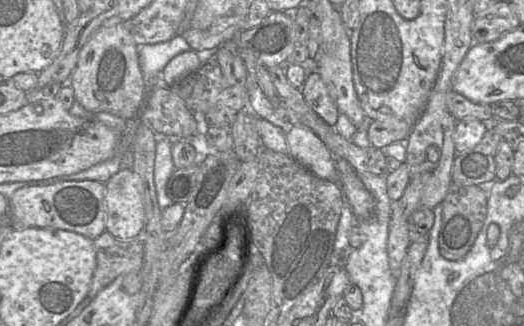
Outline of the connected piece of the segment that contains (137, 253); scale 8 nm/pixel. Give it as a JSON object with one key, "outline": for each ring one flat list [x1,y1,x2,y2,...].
{"outline":[[104,231,93,240,96,255,96,268,88,292,94,298,102,289,117,277,130,273,140,273,144,246,140,237,119,240]]}

